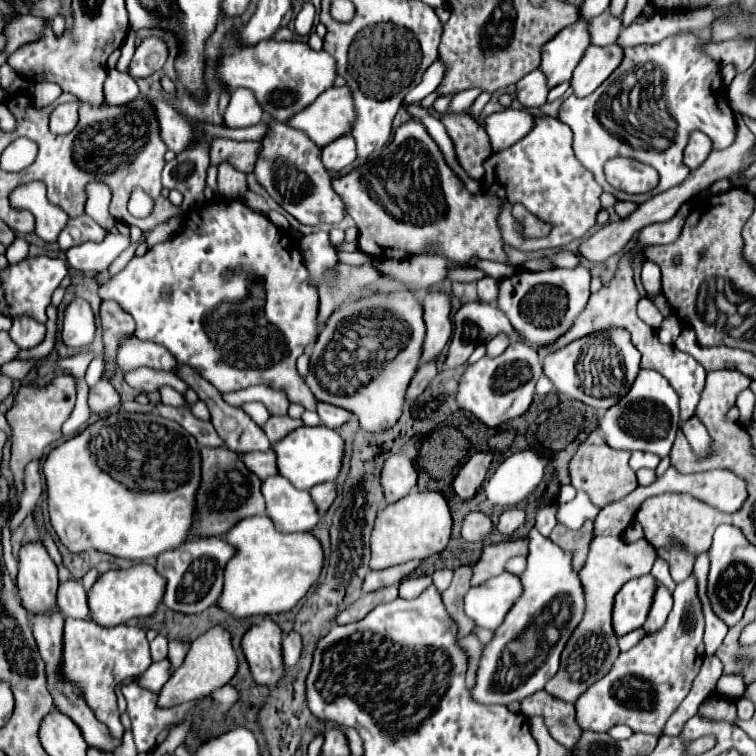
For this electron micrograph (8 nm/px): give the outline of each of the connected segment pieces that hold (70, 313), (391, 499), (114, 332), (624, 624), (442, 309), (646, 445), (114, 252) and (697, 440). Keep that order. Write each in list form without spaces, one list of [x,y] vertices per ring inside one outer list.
[[[77,297],[73,299],[63,313],[63,331],[61,339],[67,347],[81,351],[87,349],[97,335],[97,321],[89,301]]]
[[[405,455],[389,457],[381,471],[381,487],[387,503],[395,503],[407,497],[417,487],[415,463]]]
[[[103,301],[101,303],[101,325],[103,325],[103,341],[105,341],[105,355],[107,355],[107,367],[105,377],[113,373],[115,367],[115,355],[117,355],[117,343],[121,337],[131,335],[135,331],[133,317],[119,307],[115,301]]]
[[[643,575],[623,585],[623,589],[615,597],[615,609],[613,609],[617,637],[639,629],[647,621],[655,591],[657,591],[657,579],[653,575]]]
[[[429,293],[423,301],[423,319],[427,317],[427,335],[421,351],[421,365],[433,361],[451,335],[451,303],[445,293]]]
[[[643,369],[635,379],[635,385],[629,389],[627,397],[603,413],[599,419],[599,429],[605,433],[607,443],[613,449],[647,449],[659,453],[661,457],[667,457],[679,429],[679,395],[659,371]]]
[[[109,233],[103,241],[85,241],[81,245],[75,245],[67,249],[67,263],[85,273],[99,273],[105,271],[113,259],[129,247],[129,237],[123,237],[121,233]]]
[[[691,417],[691,421],[681,423],[681,433],[685,435],[685,439],[689,441],[689,445],[693,447],[693,451],[695,451],[697,455],[703,455],[703,457],[709,455],[709,451],[711,451],[711,449],[709,449],[711,437],[709,433],[707,433],[707,427],[703,425],[701,419]]]

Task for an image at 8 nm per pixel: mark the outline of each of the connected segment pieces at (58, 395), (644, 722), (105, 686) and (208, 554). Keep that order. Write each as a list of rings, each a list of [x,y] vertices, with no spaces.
[[[57,375],[45,387],[25,385],[19,387],[11,409],[5,413],[7,423],[11,427],[11,459],[9,469],[15,477],[15,497],[21,499],[23,493],[23,471],[27,463],[41,459],[45,449],[61,439],[61,425],[69,419],[77,397],[77,379],[73,375]]]
[[[691,573],[685,581],[677,583],[673,593],[675,607],[669,613],[663,631],[645,635],[639,645],[621,653],[613,669],[577,699],[575,709],[581,729],[607,731],[609,727],[623,723],[631,727],[633,733],[647,733],[655,737],[663,735],[667,719],[679,707],[683,695],[687,695],[691,679],[699,671],[705,655],[705,617],[697,595],[697,577]]]
[[[65,619],[65,639],[63,639],[63,673],[77,681],[87,697],[89,707],[93,709],[95,717],[109,727],[111,737],[121,739],[123,727],[119,721],[115,685],[123,679],[131,679],[143,673],[151,665],[149,655],[149,641],[145,631],[135,625],[115,625],[103,627],[97,625],[93,619]]]
[[[195,537],[185,541],[177,549],[161,553],[157,557],[157,571],[167,579],[163,603],[179,613],[201,613],[209,609],[221,597],[223,573],[227,561],[235,553],[237,549],[231,543],[227,543],[225,537]]]

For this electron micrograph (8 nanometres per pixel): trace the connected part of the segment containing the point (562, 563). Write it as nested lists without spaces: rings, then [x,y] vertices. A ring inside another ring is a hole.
[[[535,527],[529,531],[527,537],[529,537],[527,569],[521,575],[523,577],[523,597],[519,597],[515,607],[511,607],[503,625],[495,631],[495,639],[485,645],[483,657],[481,657],[481,663],[479,663],[479,671],[477,671],[477,685],[475,685],[475,689],[471,689],[473,697],[479,703],[485,703],[485,705],[491,705],[491,703],[509,705],[513,701],[521,701],[529,693],[535,693],[535,691],[543,689],[545,683],[559,669],[563,647],[569,641],[575,627],[583,619],[585,589],[583,589],[581,579],[579,579],[579,571],[573,569],[571,551],[563,551],[551,539],[541,537],[541,533]]]

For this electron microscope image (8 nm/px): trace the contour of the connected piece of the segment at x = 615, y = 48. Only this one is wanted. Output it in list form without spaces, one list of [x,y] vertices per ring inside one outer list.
[[[591,45],[579,65],[575,67],[571,87],[577,97],[591,95],[623,61],[623,49],[619,45],[597,47]]]

